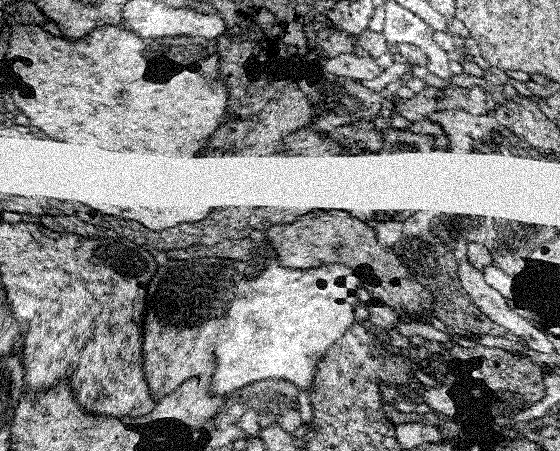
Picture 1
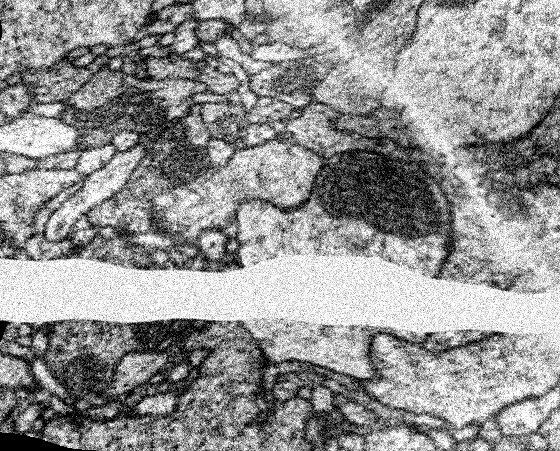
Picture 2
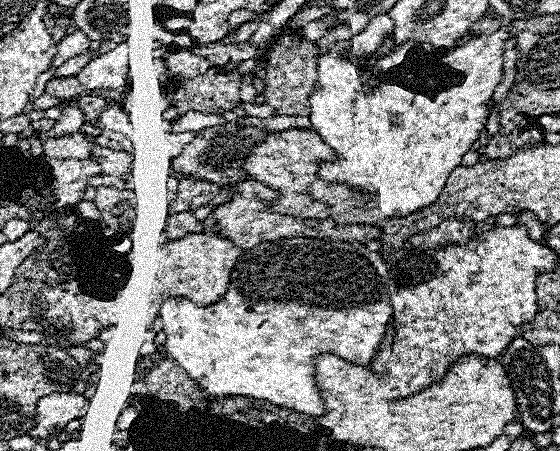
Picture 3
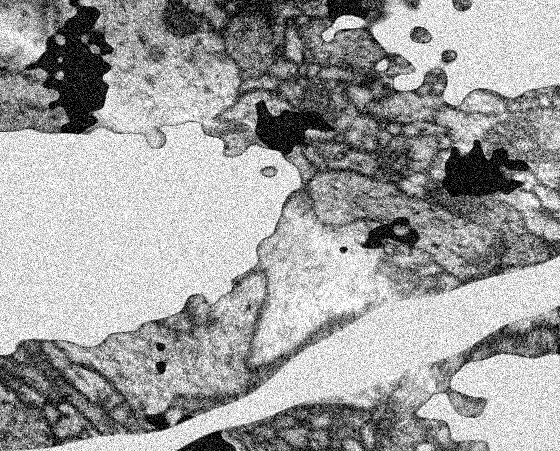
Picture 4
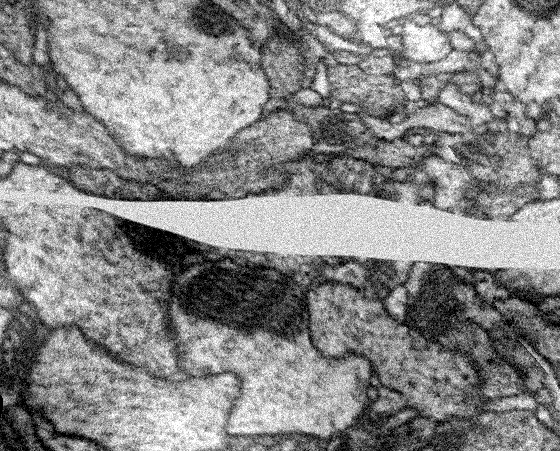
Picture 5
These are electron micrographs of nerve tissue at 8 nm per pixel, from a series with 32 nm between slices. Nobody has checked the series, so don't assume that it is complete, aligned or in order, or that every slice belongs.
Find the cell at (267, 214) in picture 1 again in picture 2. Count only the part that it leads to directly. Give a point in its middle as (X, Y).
(311, 130)

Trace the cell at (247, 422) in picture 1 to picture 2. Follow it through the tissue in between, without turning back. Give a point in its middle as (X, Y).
(322, 395)

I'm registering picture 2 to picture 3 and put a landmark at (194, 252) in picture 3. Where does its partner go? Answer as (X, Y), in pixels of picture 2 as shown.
(278, 159)

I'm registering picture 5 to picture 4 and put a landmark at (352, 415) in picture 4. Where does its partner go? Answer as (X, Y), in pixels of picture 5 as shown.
(310, 443)

